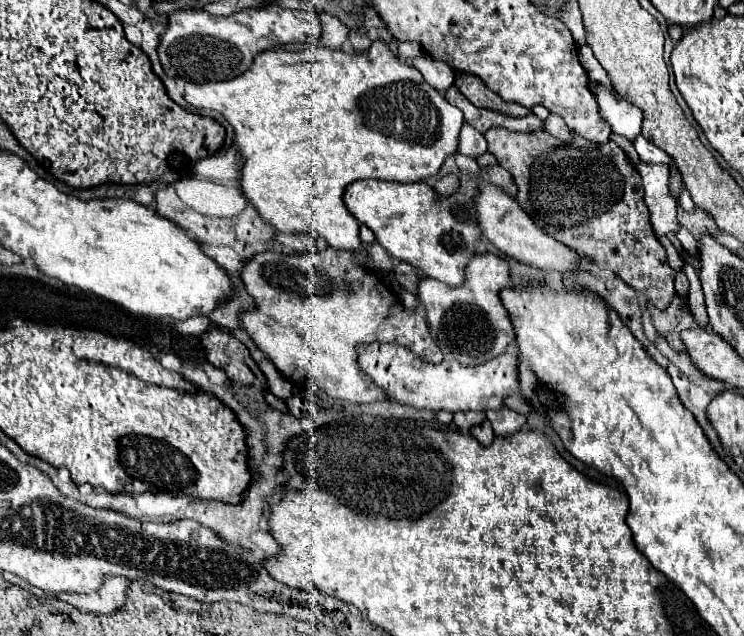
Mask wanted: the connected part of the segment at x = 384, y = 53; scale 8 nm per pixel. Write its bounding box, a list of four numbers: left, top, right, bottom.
[184,42,464,252]

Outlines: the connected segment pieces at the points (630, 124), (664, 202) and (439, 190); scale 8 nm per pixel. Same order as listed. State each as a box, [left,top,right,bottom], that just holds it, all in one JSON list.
[[592,84,644,140],[638,162,678,236],[434,174,460,198]]

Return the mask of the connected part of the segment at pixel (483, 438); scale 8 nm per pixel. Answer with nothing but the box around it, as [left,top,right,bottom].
[470,420,494,446]

